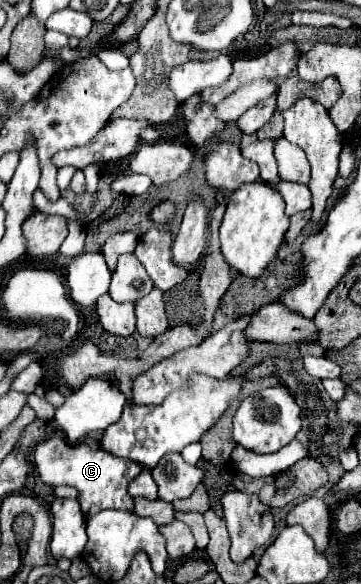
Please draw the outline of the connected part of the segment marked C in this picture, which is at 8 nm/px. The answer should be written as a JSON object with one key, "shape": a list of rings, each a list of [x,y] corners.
{"shape":[[[51,437],[35,447],[35,465],[43,483],[71,485],[79,489],[81,511],[91,517],[101,509],[123,509],[133,511],[133,499],[127,493],[127,485],[133,477],[137,477],[143,465],[137,461],[125,461],[123,457],[113,457],[113,453],[105,453],[103,449],[89,449],[85,443],[69,445],[61,437]]]}

